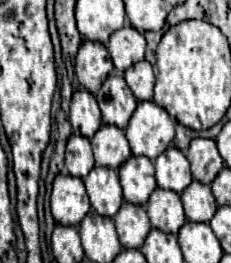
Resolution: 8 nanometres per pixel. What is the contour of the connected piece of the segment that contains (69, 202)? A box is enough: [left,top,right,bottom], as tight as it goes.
[52,176,90,228]

